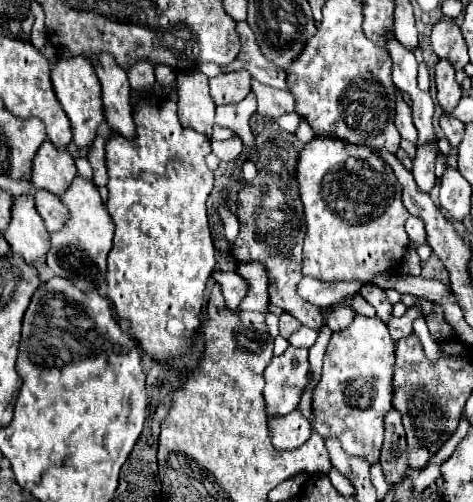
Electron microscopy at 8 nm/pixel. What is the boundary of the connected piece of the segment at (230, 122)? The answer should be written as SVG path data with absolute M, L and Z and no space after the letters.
M250 93L244 101L238 104L228 104L216 107L215 123L230 129L236 129L236 133L242 135L243 143L250 148L249 158L256 164L258 160L255 136L253 136L249 121L257 110L257 101Z

